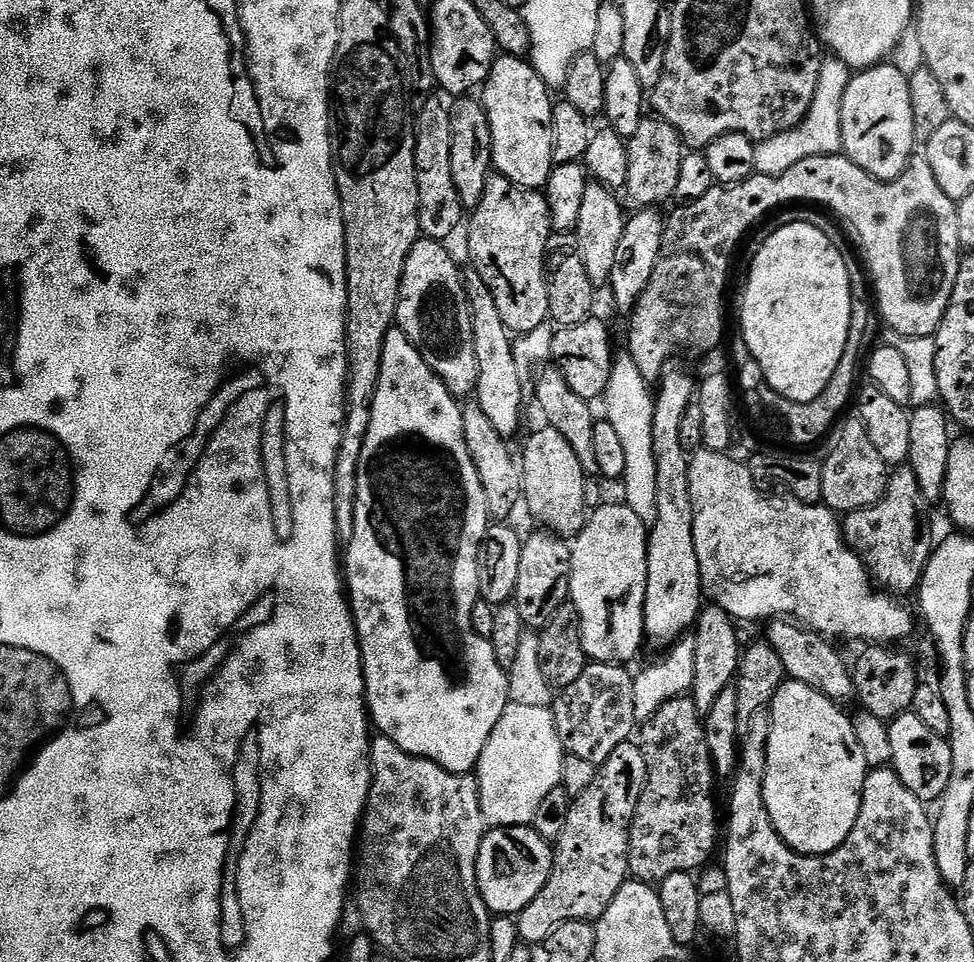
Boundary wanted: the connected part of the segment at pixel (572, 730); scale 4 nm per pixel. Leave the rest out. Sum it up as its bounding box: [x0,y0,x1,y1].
[550,662,638,766]

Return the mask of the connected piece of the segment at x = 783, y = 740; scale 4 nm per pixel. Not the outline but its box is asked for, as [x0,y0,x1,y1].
[764,679,870,856]

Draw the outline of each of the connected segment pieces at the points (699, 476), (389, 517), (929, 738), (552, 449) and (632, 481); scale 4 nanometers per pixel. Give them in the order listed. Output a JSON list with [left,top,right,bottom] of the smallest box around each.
[[688,450,912,646],[342,326,510,774],[888,710,952,801],[522,426,586,538],[602,350,658,525]]

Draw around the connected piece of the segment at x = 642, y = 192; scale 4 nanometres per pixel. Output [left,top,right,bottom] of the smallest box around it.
[626,118,686,210]

